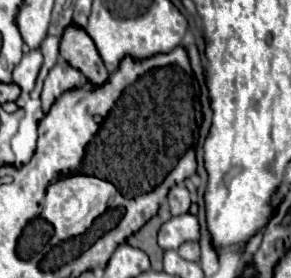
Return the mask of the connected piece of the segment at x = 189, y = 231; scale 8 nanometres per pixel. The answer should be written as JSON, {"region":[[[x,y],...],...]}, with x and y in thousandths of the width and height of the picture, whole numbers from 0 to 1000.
{"region":[[[667,770],[591,777],[543,827],[543,885],[557,899],[605,899],[625,871],[680,863],[680,856],[687,856],[687,813]]]}

